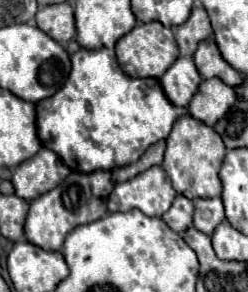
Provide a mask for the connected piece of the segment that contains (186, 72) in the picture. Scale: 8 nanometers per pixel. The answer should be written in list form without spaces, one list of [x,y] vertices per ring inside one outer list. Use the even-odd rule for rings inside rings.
[[[177,58],[163,74],[161,86],[175,106],[187,106],[201,84],[201,76],[191,58]]]

